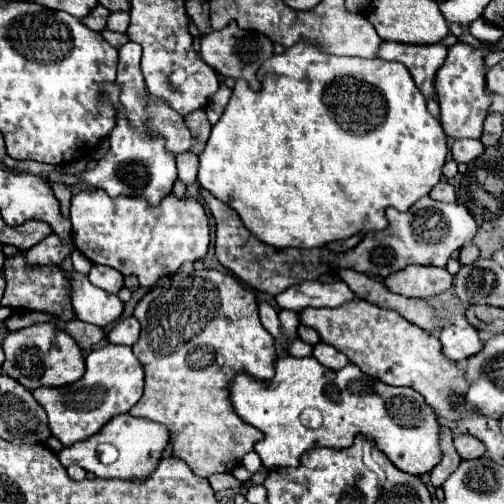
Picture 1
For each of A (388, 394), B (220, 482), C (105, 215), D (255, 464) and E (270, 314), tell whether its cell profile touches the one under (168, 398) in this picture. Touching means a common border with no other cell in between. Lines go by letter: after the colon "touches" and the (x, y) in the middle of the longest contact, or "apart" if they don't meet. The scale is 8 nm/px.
A: touches (233, 406)
B: touches (219, 472)
C: touches (162, 277)
D: touches (244, 455)
E: touches (262, 323)

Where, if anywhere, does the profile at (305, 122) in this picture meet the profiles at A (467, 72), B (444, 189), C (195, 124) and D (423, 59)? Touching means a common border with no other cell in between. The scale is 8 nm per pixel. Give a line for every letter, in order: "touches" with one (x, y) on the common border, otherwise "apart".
A: touches (443, 129)
B: touches (433, 186)
C: touches (209, 134)
D: touches (409, 73)

